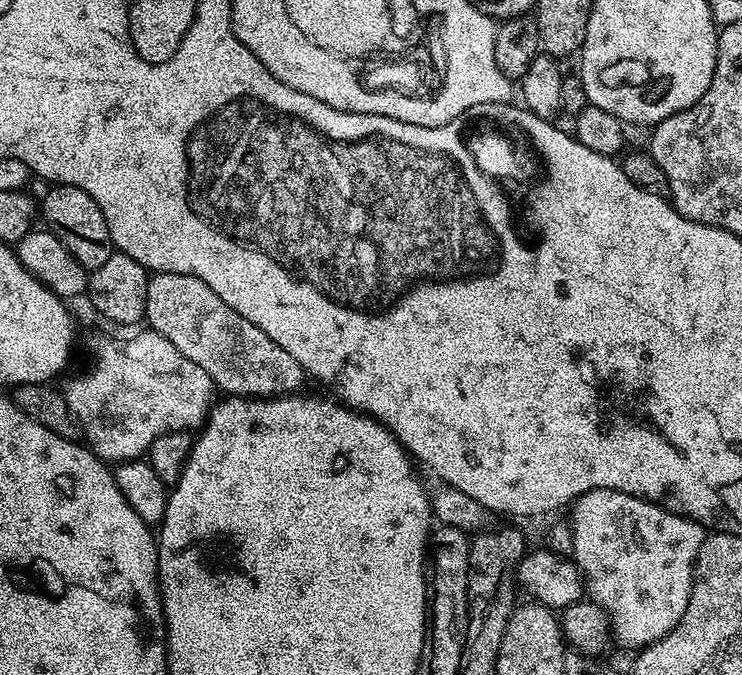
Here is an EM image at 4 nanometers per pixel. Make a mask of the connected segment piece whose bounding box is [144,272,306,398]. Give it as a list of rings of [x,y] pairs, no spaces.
[[[158,272],[149,279],[146,290],[146,310],[144,320],[151,331],[157,332],[166,342],[174,342],[194,366],[202,366],[206,374],[212,379],[221,393],[232,396],[250,396],[253,398],[276,398],[289,390],[296,390],[303,380],[306,380],[306,373],[278,342],[274,342],[254,322],[248,322],[238,314],[238,310],[230,310],[206,282],[202,282],[193,276],[186,274],[174,274],[173,272]]]

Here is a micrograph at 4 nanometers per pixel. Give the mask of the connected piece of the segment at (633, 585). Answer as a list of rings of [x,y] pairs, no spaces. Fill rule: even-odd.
[[[591,488],[571,505],[570,523],[574,542],[570,553],[584,575],[587,599],[601,608],[611,624],[611,635],[628,648],[643,650],[660,640],[686,614],[690,602],[694,565],[702,546],[706,529],[679,511],[671,512],[660,502],[643,496],[631,496],[609,488]]]

